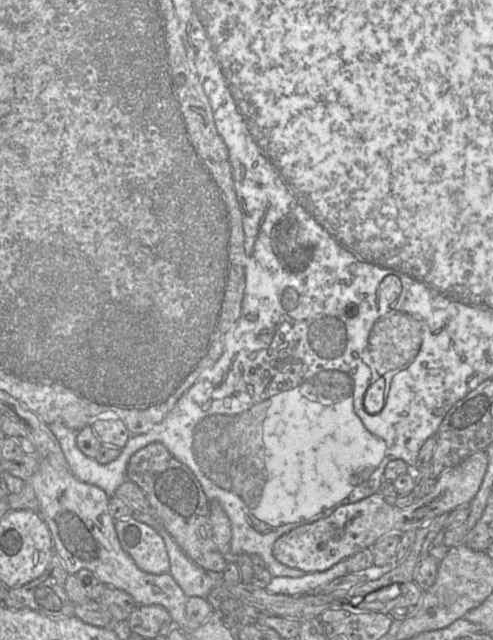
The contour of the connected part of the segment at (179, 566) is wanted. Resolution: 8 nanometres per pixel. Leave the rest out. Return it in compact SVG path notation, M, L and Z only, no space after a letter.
M134 512L132 517L149 525L161 536L169 557L169 574L188 598L206 598L213 588L221 586L223 572L216 573L205 571L193 563L178 547L156 516Z

